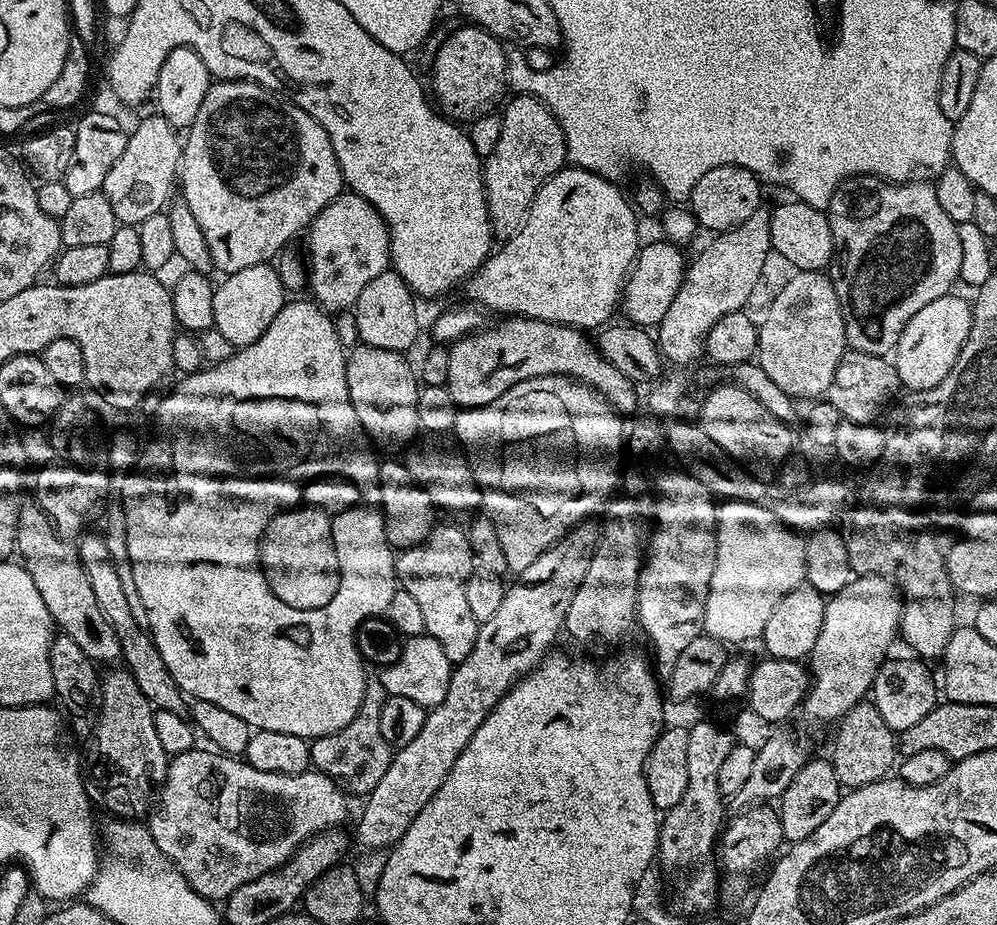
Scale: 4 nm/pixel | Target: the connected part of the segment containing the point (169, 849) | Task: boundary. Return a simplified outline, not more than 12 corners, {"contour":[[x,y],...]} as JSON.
{"contour":[[207,747],[169,759],[146,819],[213,902],[340,828],[326,774]]}

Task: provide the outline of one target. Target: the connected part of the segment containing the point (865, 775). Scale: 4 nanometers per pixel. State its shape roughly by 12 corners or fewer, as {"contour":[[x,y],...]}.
{"contour":[[865,698],[835,725],[830,759],[845,789],[885,779],[898,736]]}

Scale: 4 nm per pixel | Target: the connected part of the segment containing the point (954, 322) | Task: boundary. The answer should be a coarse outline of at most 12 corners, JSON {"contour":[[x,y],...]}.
{"contour":[[934,298],[894,349],[899,383],[930,390],[970,334],[972,304]]}

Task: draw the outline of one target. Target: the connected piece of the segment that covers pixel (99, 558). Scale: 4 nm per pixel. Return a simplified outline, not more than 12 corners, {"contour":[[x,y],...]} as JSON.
{"contour":[[103,535],[78,551],[102,618],[118,634],[123,667],[153,709],[183,713],[147,627],[130,611]]}

